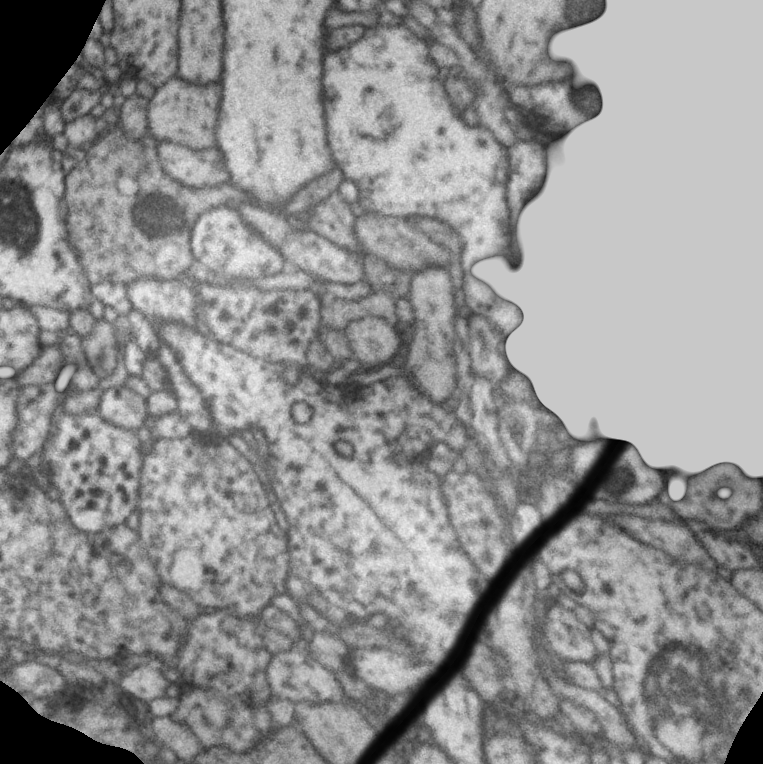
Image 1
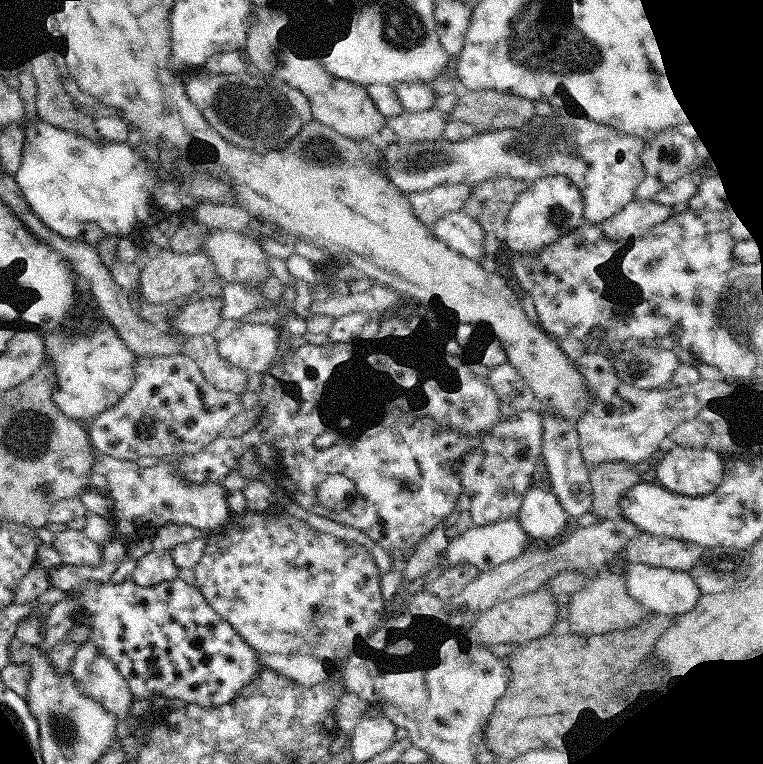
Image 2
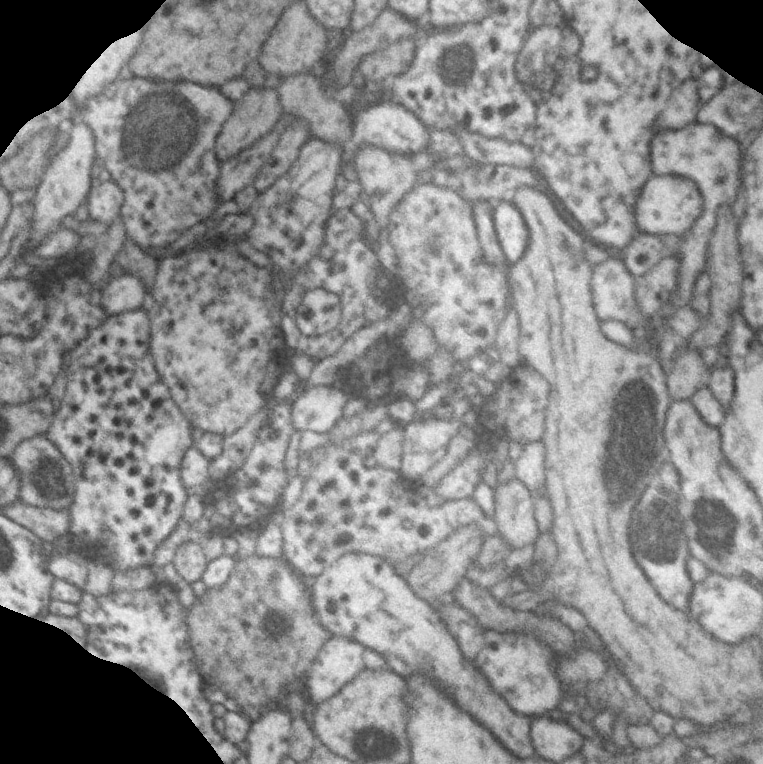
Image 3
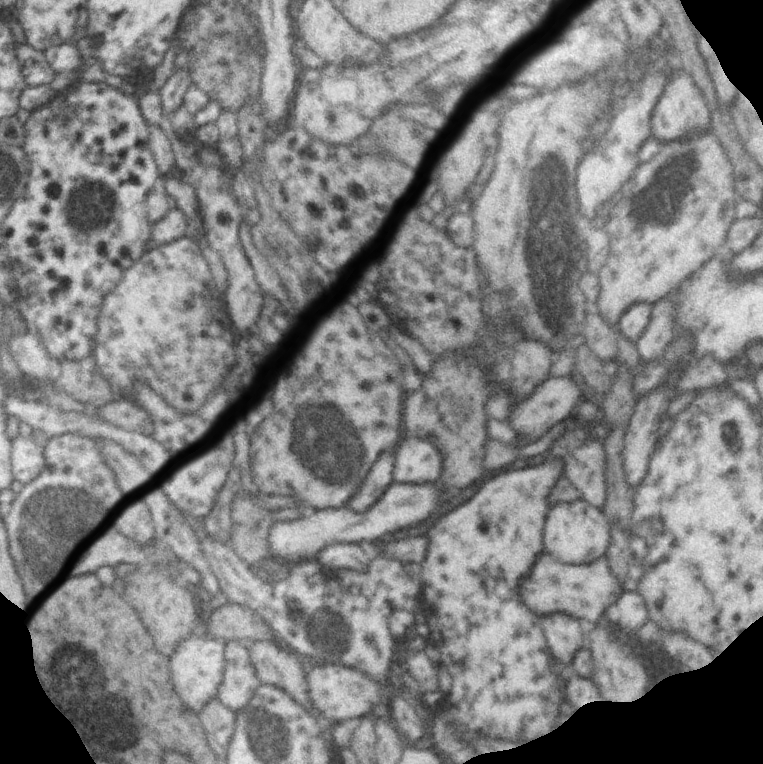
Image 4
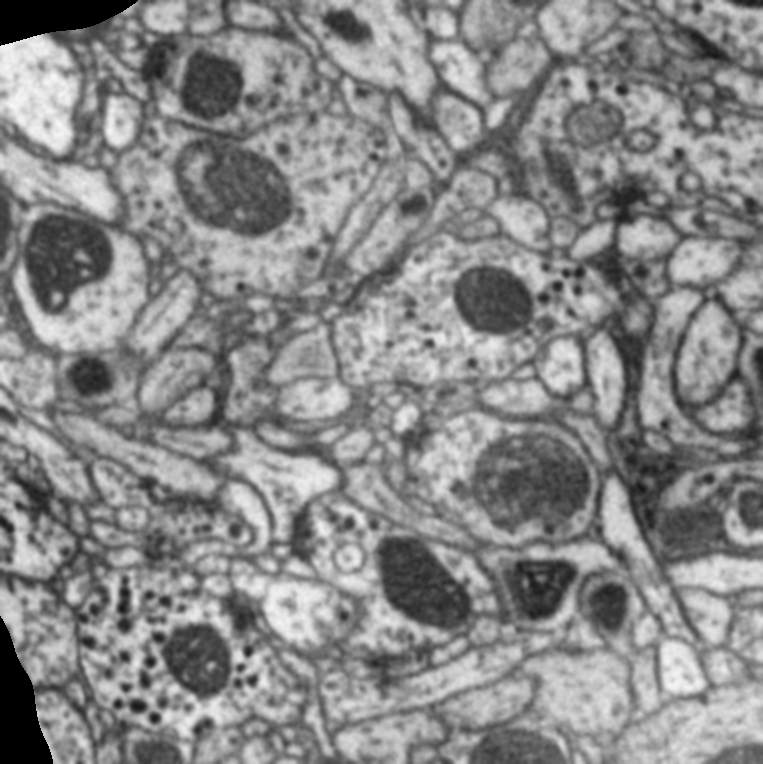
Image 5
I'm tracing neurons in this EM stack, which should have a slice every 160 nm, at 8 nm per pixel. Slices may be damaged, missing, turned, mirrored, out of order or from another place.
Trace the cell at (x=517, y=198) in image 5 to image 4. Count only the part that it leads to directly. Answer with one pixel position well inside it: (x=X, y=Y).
(x=554, y=400)

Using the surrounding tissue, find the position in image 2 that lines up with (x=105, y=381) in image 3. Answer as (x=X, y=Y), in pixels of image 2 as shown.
(x=205, y=674)

